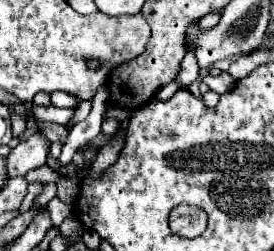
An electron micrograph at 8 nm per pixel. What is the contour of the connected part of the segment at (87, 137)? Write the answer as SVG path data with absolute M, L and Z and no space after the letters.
M101 85L93 97L93 107L91 113L87 115L87 119L83 119L81 123L77 123L71 131L69 131L69 139L61 149L61 155L57 159L57 163L61 167L71 163L73 153L77 151L79 145L91 143L99 133L101 133L101 123L103 123L103 115L107 111L109 103L107 103L107 85Z

